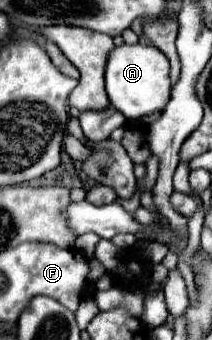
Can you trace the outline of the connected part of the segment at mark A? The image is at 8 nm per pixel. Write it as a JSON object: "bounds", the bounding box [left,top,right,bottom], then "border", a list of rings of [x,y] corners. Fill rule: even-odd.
{"bounds":[106,44,170,120],"border":[[[122,44],[108,52],[106,60],[106,92],[110,104],[116,106],[128,120],[140,120],[152,112],[164,110],[170,100],[170,64],[166,54],[154,46]]]}

